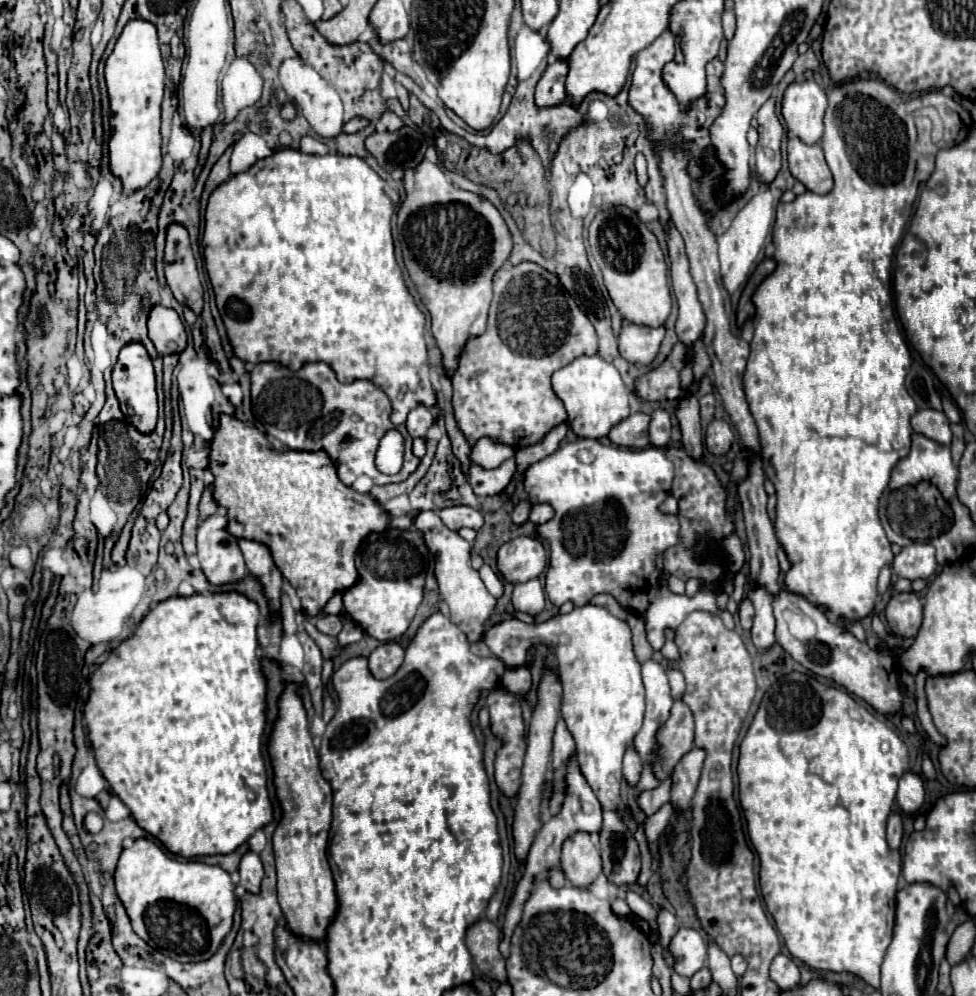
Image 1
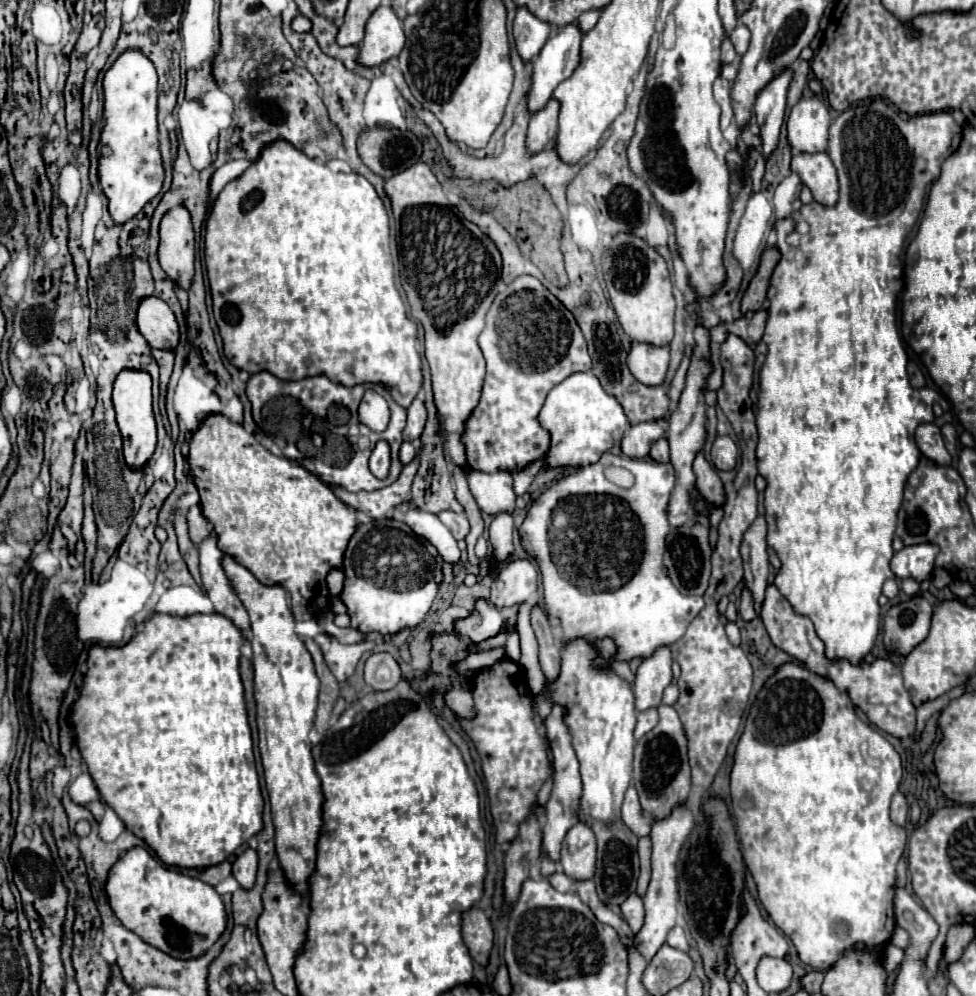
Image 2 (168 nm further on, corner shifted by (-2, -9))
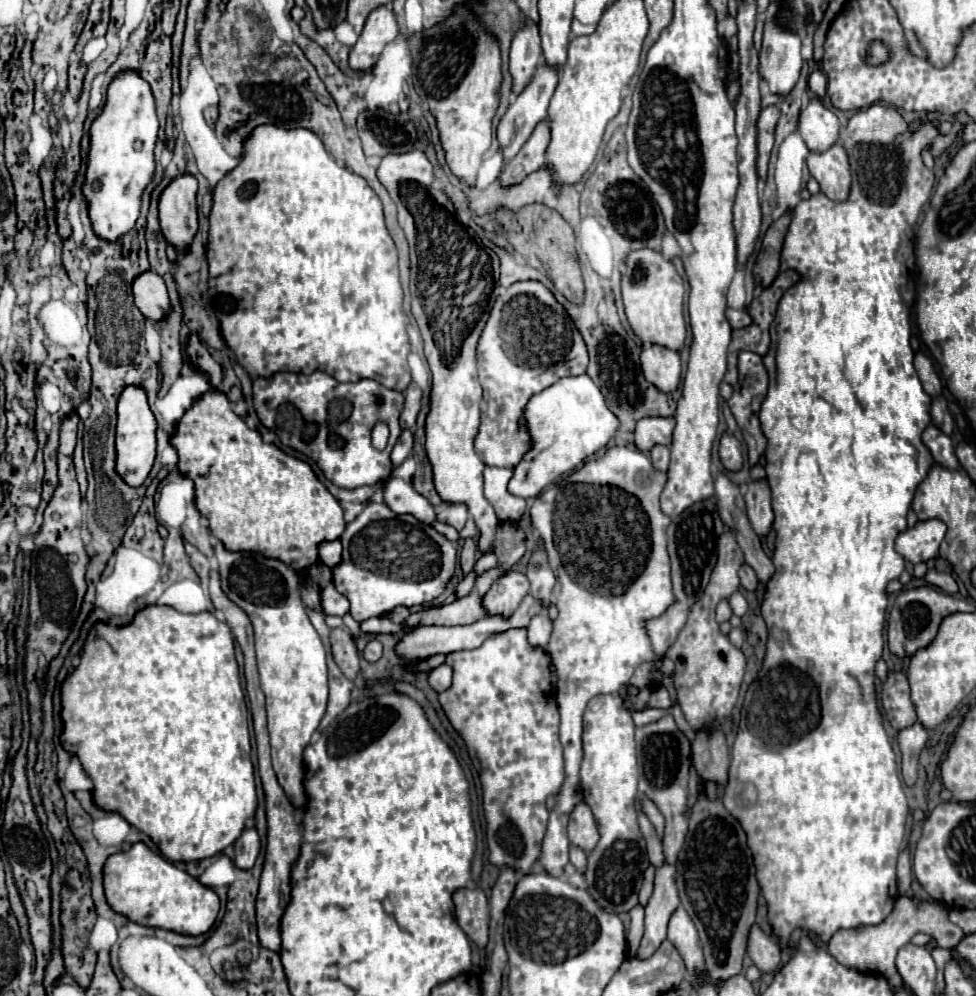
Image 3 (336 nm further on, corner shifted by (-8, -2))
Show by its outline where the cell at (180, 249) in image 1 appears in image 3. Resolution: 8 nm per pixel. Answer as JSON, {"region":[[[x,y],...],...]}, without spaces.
{"region":[[[180,174],[174,178],[158,198],[160,226],[176,252],[184,252],[198,230],[196,212],[198,182],[192,174]]]}

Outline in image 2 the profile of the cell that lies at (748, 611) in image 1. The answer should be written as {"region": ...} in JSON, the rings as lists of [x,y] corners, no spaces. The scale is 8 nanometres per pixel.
{"region":[[[746,589],[742,591],[742,599],[740,599],[738,613],[740,613],[740,617],[742,617],[746,623],[756,617],[756,613],[754,613],[754,601],[752,601],[752,597],[750,597],[750,593],[748,593]]]}

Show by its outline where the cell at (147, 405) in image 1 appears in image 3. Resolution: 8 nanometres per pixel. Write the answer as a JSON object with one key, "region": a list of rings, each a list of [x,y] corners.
{"region":[[[128,386],[118,400],[118,424],[116,424],[116,472],[128,486],[142,486],[148,478],[156,458],[156,420],[150,412],[146,394],[138,386]]]}

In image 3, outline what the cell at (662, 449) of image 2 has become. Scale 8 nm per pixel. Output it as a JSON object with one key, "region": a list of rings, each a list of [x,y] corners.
{"region":[[[654,446],[650,450],[650,460],[658,472],[666,472],[668,462],[670,462],[670,448],[668,446]]]}

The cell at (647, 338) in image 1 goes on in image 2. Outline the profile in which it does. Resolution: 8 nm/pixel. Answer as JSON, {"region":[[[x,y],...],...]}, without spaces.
{"region":[[[632,343],[632,349],[626,357],[630,373],[644,385],[660,385],[666,377],[670,353],[668,347],[656,347],[650,343]]]}

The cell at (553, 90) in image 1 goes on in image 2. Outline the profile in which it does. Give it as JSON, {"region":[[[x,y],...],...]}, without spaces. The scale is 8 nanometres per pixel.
{"region":[[[552,97],[540,111],[532,113],[526,139],[526,147],[530,149],[530,153],[538,153],[538,149],[544,149],[546,145],[552,145],[556,141],[558,111],[560,111],[560,101]]]}

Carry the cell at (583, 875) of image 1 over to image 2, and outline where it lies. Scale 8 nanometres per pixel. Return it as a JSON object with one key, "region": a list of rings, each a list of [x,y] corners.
{"region":[[[578,823],[572,827],[562,843],[560,865],[564,873],[574,881],[586,881],[596,871],[596,839],[590,827]]]}

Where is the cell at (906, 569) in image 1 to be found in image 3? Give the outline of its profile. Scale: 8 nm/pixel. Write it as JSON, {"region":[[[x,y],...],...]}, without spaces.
{"region":[[[918,520],[916,526],[906,528],[896,538],[896,550],[912,564],[928,562],[938,556],[938,546],[946,536],[946,526],[942,520]]]}

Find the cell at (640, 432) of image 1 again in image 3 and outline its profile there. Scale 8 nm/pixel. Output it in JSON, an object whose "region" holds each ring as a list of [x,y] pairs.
{"region":[[[642,418],[636,424],[636,446],[642,452],[652,450],[656,444],[670,446],[672,444],[672,430],[676,426],[674,418]]]}

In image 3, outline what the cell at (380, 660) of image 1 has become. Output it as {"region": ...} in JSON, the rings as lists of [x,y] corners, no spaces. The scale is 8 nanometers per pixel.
{"region":[[[370,640],[368,644],[366,644],[366,648],[362,650],[362,656],[364,656],[364,660],[368,660],[368,662],[376,662],[376,660],[380,660],[380,656],[382,656],[382,644],[380,644],[380,640]]]}

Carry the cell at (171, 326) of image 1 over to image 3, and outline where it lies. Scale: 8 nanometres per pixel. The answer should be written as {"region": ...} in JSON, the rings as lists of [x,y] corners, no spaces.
{"region":[[[146,270],[134,278],[132,294],[134,294],[134,304],[140,308],[140,312],[154,322],[162,320],[170,310],[170,300],[164,280],[152,270]]]}

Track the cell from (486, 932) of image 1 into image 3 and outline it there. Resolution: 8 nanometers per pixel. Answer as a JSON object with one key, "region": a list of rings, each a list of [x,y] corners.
{"region":[[[460,888],[452,894],[452,898],[458,926],[478,948],[486,948],[488,922],[490,922],[486,894],[480,888]]]}

